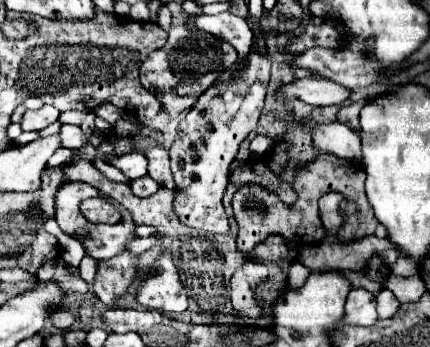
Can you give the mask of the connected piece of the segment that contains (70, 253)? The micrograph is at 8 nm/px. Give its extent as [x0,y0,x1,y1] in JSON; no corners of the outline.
[45,220,85,267]

